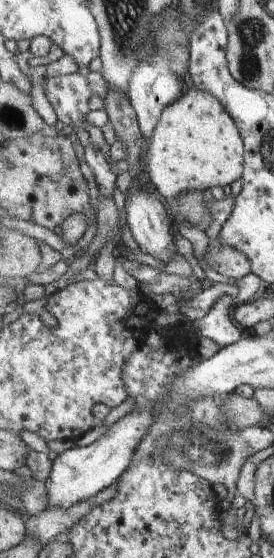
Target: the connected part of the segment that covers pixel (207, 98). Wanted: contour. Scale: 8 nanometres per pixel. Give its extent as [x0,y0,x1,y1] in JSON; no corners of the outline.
[144,85,245,201]

